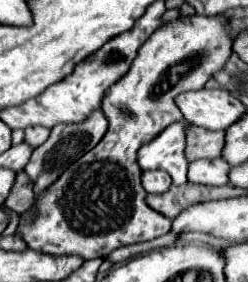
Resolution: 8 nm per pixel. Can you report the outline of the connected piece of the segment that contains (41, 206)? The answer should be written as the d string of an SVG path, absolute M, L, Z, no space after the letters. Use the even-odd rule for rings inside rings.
M185 16L157 30L139 50L131 70L113 84L103 98L109 130L103 140L73 162L49 188L37 196L35 218L23 214L17 234L31 250L47 254L77 254L87 260L107 258L115 248L147 242L171 230L171 220L145 204L137 150L161 134L169 124L183 120L175 96L201 90L231 56L231 36L223 16Z

